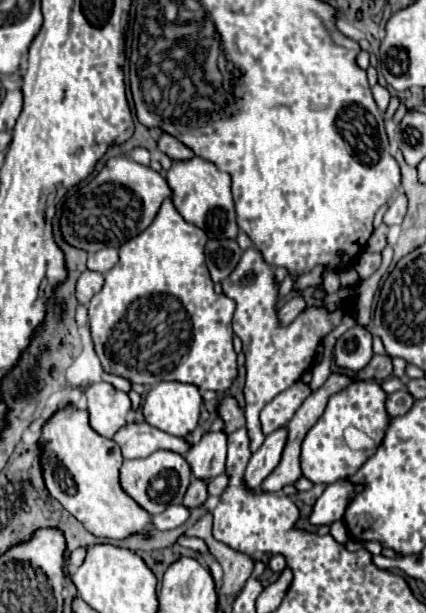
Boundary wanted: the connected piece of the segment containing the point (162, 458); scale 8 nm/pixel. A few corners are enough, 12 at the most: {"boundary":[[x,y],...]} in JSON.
{"boundary":[[178,452],[124,460],[122,490],[150,514],[182,504],[192,472]]}

